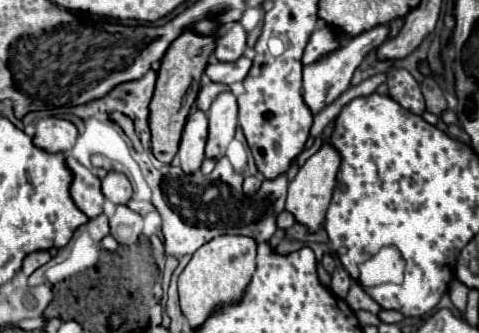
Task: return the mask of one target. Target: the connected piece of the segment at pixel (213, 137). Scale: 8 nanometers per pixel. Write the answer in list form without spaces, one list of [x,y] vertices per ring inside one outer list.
[[[220,93],[208,109],[208,141],[206,157],[220,159],[226,153],[228,143],[234,139],[238,125],[238,103],[232,93]]]

